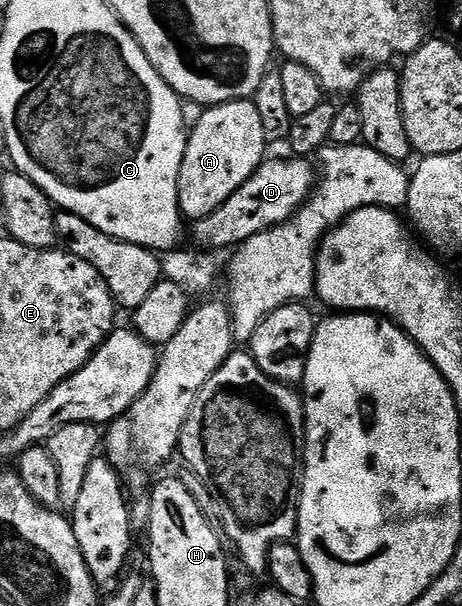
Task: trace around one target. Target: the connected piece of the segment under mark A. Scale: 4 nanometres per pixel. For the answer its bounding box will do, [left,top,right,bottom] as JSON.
[177,100,266,223]

